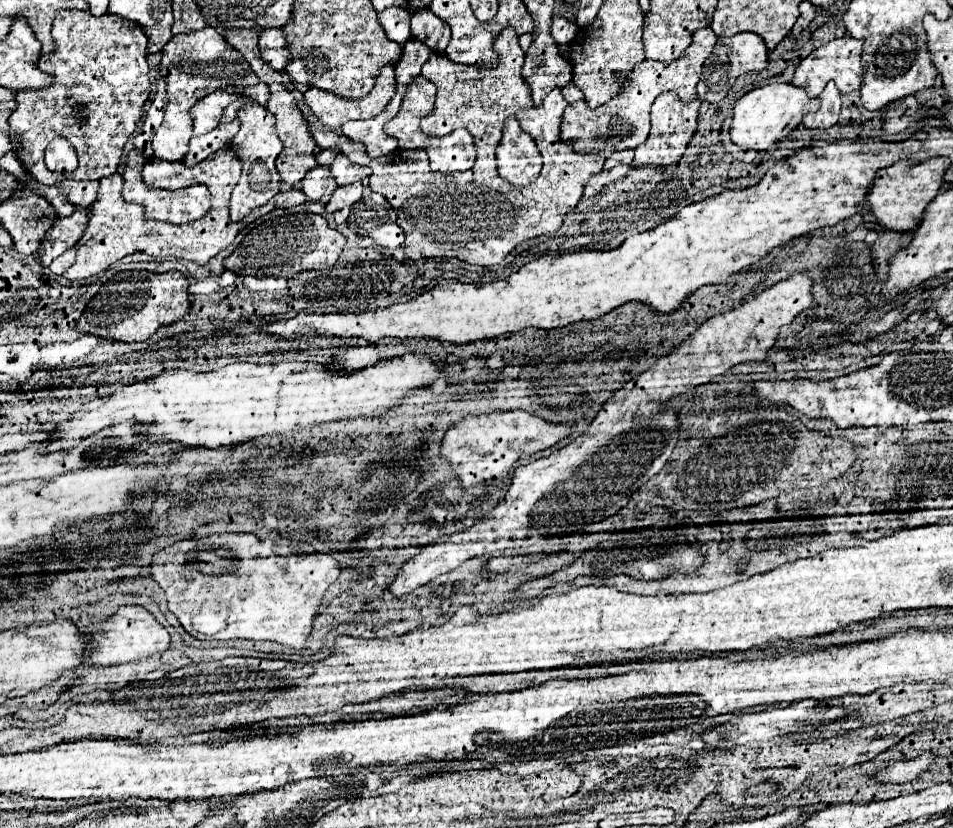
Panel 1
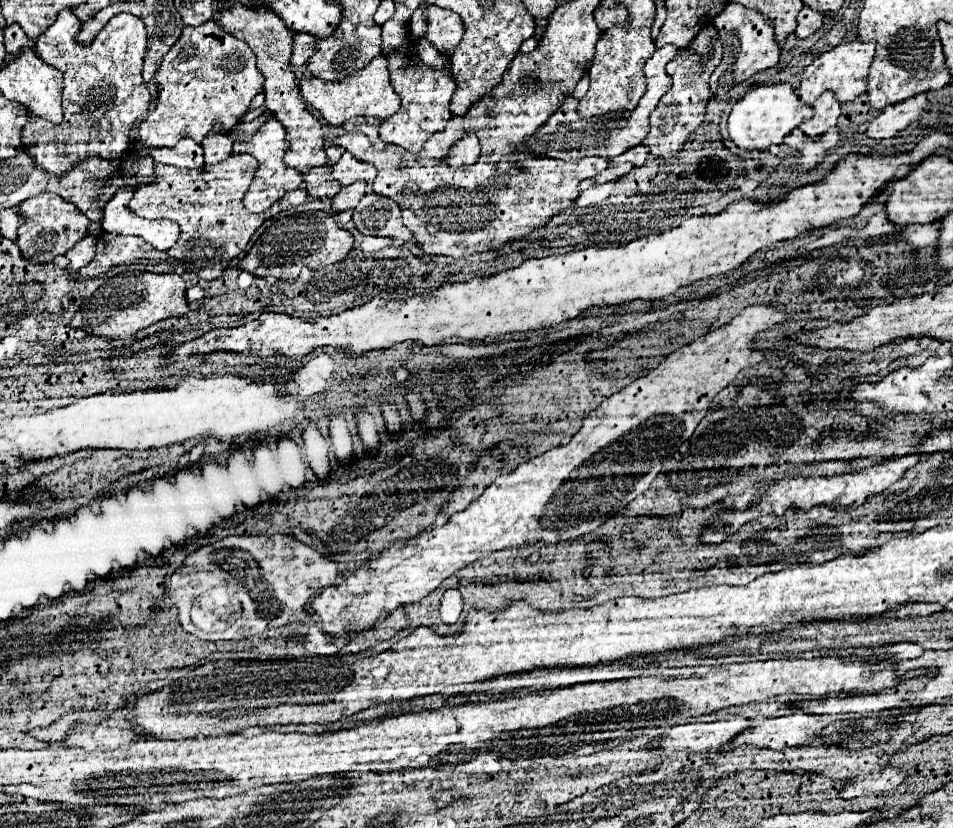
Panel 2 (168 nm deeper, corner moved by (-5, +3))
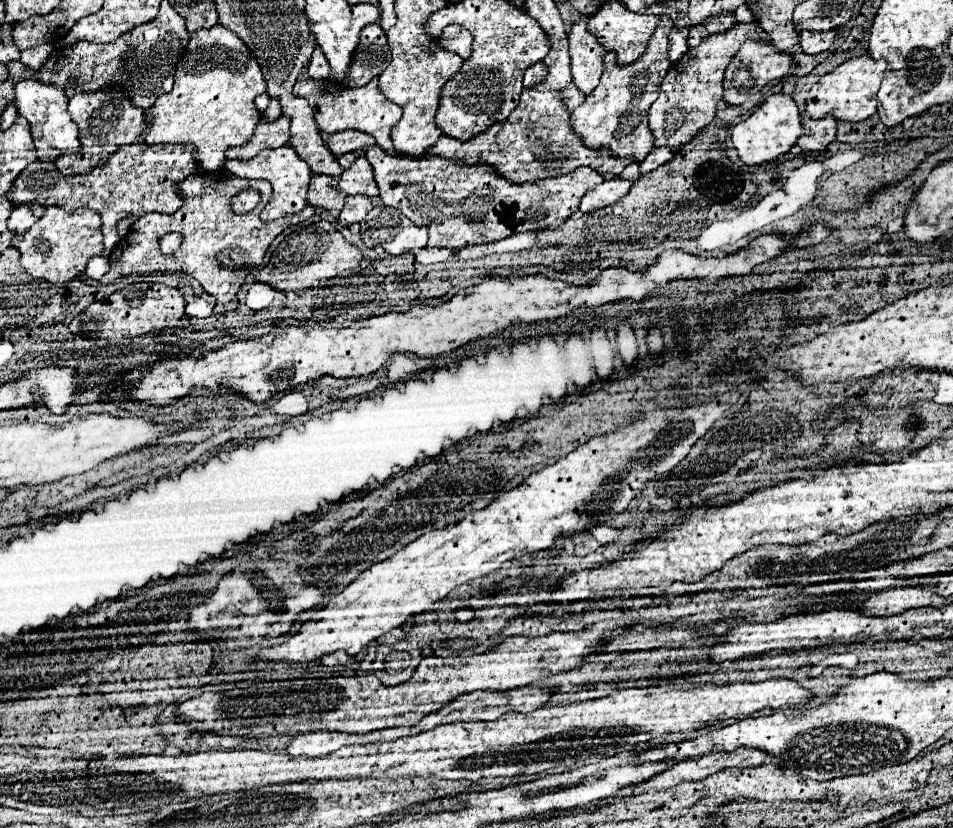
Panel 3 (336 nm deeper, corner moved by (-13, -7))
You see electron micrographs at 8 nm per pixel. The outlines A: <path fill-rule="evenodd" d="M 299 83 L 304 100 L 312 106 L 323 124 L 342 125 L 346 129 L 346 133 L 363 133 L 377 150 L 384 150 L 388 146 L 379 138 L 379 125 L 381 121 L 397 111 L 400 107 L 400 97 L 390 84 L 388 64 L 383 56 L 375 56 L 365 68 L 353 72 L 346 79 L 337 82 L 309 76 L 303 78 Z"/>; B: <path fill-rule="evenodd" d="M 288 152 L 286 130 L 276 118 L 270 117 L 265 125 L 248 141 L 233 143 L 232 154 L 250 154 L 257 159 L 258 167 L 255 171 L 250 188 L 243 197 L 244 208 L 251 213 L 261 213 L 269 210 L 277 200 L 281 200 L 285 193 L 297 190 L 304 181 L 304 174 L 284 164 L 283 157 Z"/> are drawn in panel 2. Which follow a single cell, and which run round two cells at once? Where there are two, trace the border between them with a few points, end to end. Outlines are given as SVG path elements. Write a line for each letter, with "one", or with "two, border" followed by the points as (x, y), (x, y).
A: two, border (381, 120), (372, 116), (356, 116), (349, 118), (342, 125)
B: one

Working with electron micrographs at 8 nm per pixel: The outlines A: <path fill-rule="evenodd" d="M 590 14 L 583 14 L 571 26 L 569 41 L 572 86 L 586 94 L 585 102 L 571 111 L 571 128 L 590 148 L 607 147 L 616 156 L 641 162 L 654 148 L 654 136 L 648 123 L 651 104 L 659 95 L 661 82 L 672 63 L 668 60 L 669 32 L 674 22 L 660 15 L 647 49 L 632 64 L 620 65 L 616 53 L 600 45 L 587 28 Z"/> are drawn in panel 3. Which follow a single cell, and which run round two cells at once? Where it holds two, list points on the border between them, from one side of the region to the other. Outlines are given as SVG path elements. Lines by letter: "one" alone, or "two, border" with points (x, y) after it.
A: two, border (607, 51), (603, 58), (603, 71), (600, 79), (596, 86), (586, 95)

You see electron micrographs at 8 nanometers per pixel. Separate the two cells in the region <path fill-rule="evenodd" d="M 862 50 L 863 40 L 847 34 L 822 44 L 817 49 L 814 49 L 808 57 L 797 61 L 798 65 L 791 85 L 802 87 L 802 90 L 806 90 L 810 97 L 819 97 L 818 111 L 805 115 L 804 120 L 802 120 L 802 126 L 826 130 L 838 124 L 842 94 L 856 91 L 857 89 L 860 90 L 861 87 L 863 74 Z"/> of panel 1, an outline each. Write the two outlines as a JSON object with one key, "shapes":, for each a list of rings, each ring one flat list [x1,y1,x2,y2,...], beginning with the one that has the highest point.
{"shapes":[[[849,34,843,37,837,37,822,44,814,49,808,57,798,60,796,73,792,79,791,85,802,87,806,90,808,96,819,97,822,90,830,81,834,81,841,94,860,90,862,83,863,66,861,54,863,50,863,40,861,38,851,37]],[[830,81,819,95,819,108,816,112,808,113,802,120,802,126,811,129,826,130,838,124,842,94,835,82]]]}

